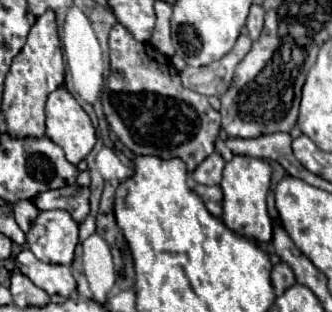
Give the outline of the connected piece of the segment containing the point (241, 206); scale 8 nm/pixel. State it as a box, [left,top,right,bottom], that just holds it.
[221,155,273,243]

